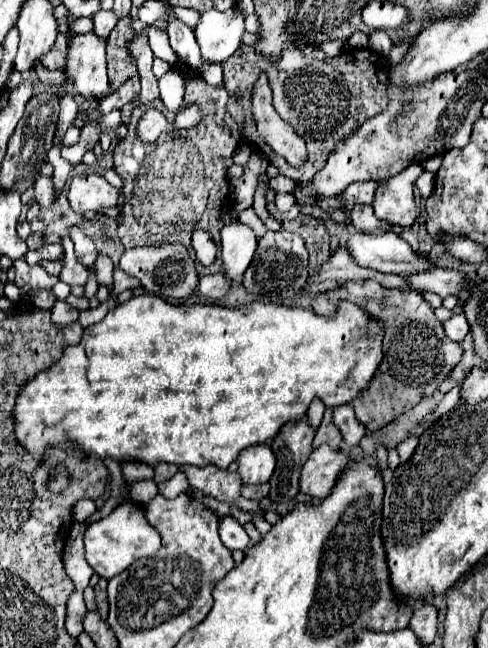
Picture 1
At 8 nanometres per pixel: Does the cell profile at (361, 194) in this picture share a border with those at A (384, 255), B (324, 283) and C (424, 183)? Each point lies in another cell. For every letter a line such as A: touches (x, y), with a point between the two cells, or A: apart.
A: apart
B: apart
C: apart

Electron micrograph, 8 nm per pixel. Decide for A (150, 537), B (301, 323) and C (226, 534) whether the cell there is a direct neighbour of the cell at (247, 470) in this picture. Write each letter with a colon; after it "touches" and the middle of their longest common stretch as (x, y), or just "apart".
A: apart
B: touches (250, 446)
C: apart

